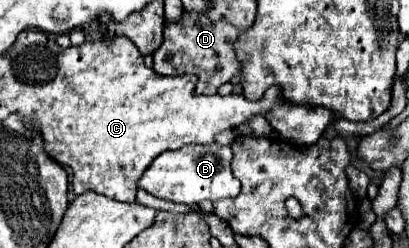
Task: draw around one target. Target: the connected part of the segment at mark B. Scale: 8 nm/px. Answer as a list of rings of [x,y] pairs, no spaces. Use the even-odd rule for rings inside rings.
[[[213,144],[213,146],[183,146],[181,150],[167,150],[165,154],[159,154],[149,170],[139,178],[139,188],[145,188],[149,194],[179,202],[179,204],[199,204],[203,200],[223,200],[223,198],[235,198],[241,190],[241,182],[233,178],[231,172],[231,154],[233,150],[229,146]]]

